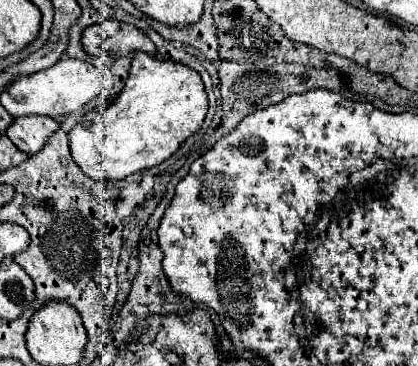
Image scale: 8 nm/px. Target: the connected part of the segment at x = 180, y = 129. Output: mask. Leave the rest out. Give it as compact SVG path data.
M136 51L120 95L102 111L92 111L70 129L70 151L76 165L92 179L120 181L128 175L166 161L202 127L208 97L200 75L178 61L156 59Z

